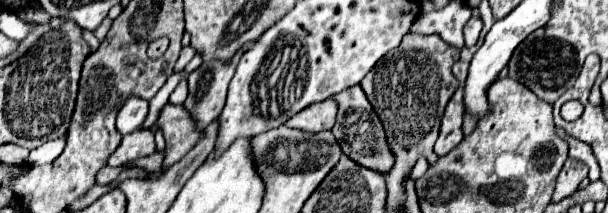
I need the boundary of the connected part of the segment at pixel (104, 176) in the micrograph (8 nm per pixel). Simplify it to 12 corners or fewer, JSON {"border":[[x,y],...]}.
{"border":[[106,166],[96,175],[96,184],[115,180],[126,166]]}

